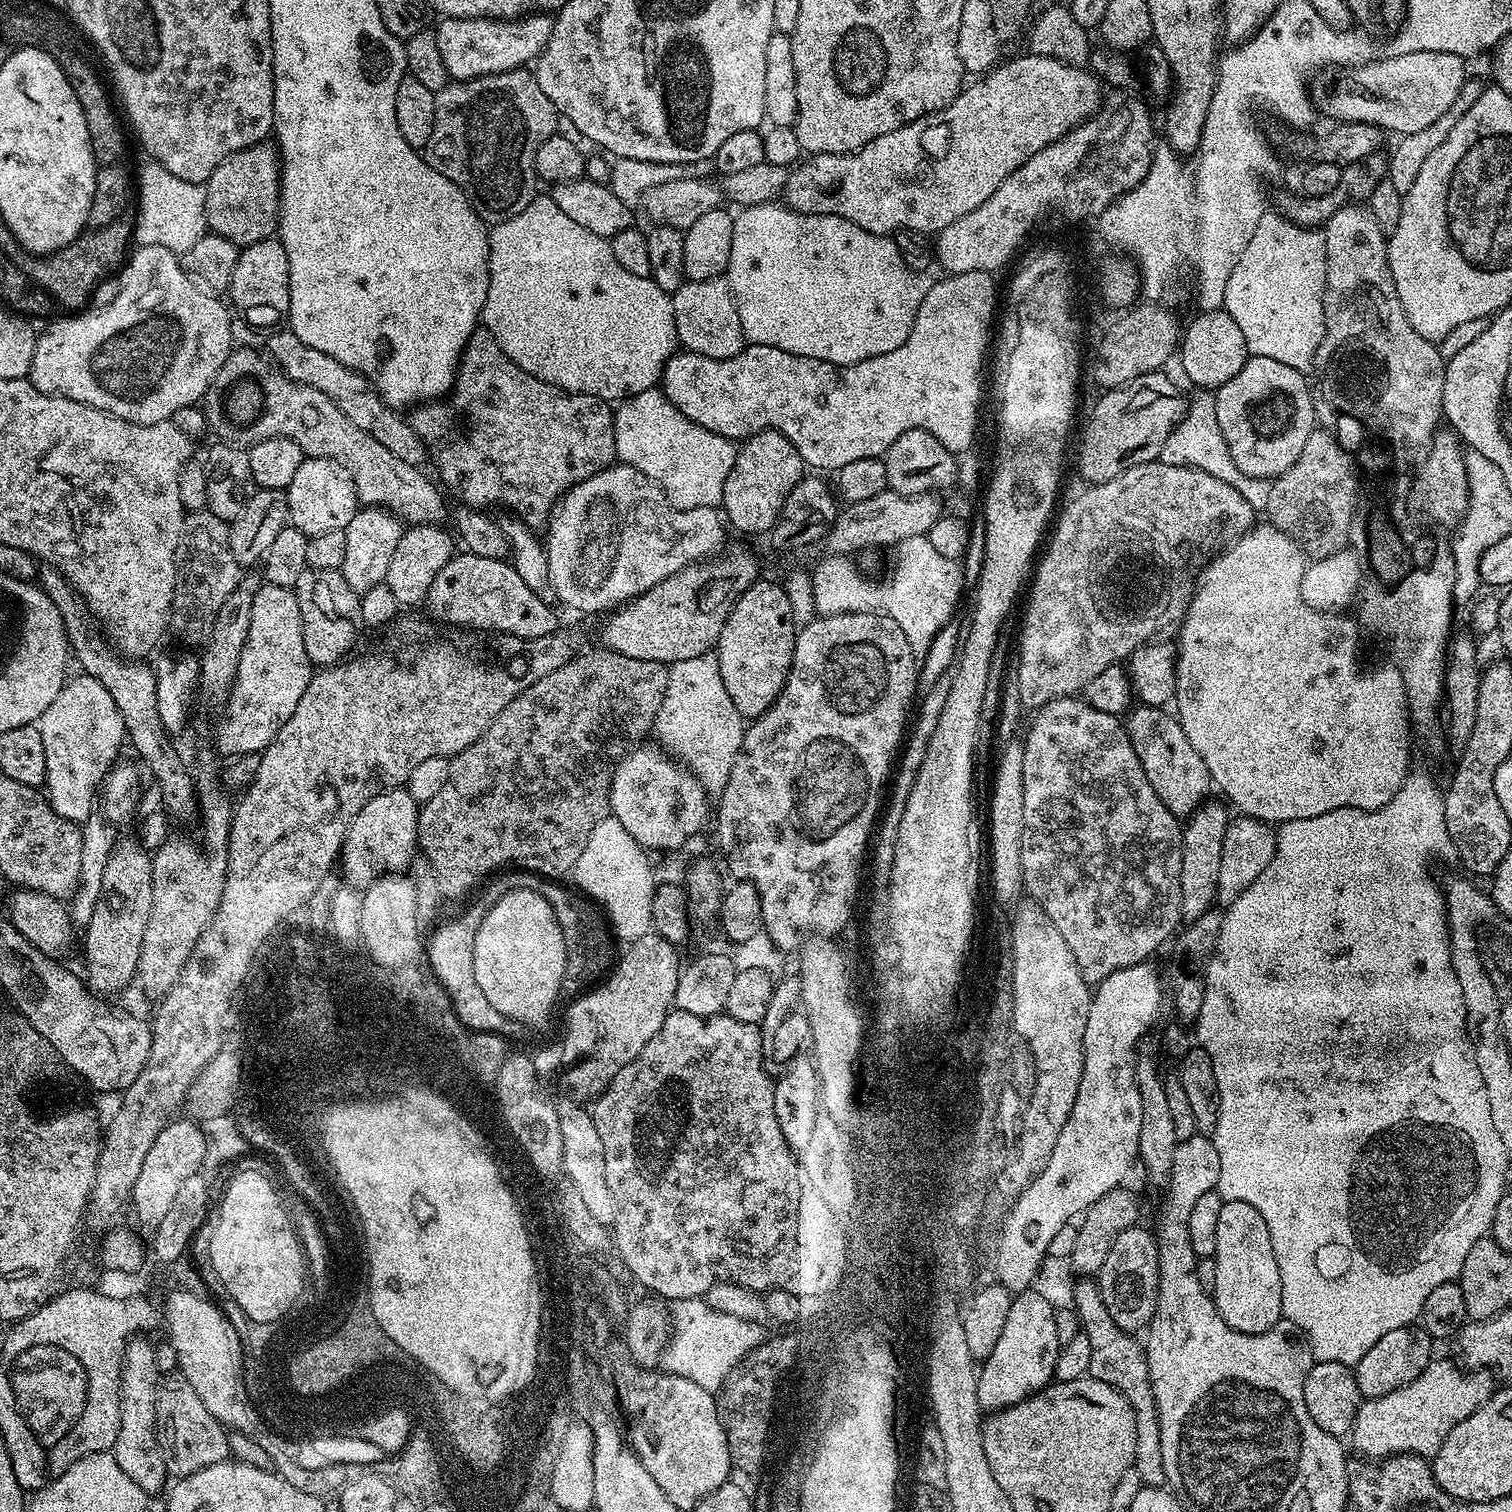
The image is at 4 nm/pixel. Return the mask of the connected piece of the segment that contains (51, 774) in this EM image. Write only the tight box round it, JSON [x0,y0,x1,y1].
[38,674,126,822]

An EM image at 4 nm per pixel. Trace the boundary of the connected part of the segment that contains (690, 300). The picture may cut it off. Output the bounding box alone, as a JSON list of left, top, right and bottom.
[671,276,745,360]

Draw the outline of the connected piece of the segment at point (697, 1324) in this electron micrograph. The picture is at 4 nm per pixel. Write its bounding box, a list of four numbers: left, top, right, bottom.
[658,1298,766,1390]

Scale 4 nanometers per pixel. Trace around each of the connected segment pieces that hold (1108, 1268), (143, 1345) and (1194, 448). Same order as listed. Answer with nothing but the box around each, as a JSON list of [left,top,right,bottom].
[[1098,1226,1160,1334],[110,1338,170,1494],[1159,390,1271,511]]

